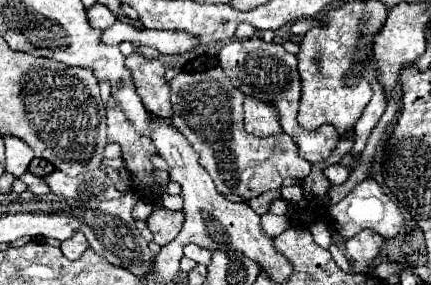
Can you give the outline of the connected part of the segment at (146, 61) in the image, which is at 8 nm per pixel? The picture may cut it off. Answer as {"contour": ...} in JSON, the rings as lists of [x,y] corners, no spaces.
{"contour":[[[139,52],[127,56],[125,66],[133,72],[135,86],[143,104],[151,110],[151,114],[159,114],[163,118],[171,118],[171,102],[169,102],[169,84],[163,80],[165,66],[157,58],[145,58]]]}

